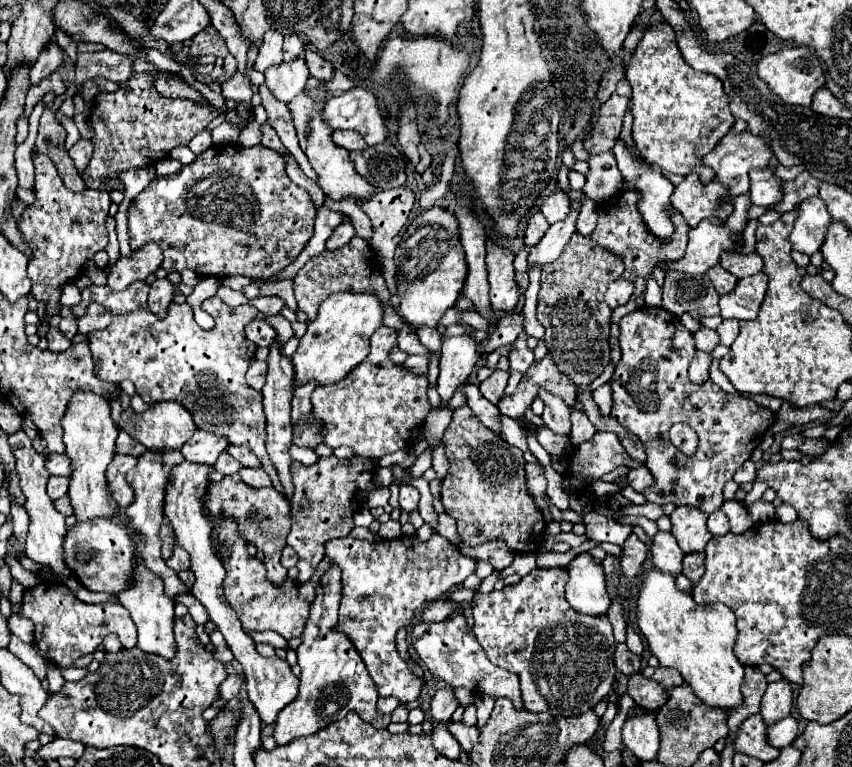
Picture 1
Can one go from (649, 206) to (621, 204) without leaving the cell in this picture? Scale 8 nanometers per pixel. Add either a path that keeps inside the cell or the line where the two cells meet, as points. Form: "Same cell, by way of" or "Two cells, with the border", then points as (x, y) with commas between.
Two cells, with the border (628, 189), (638, 191), (638, 193), (642, 195), (641, 201), (638, 201), (638, 211), (641, 212), (642, 219), (645, 220), (646, 226)

